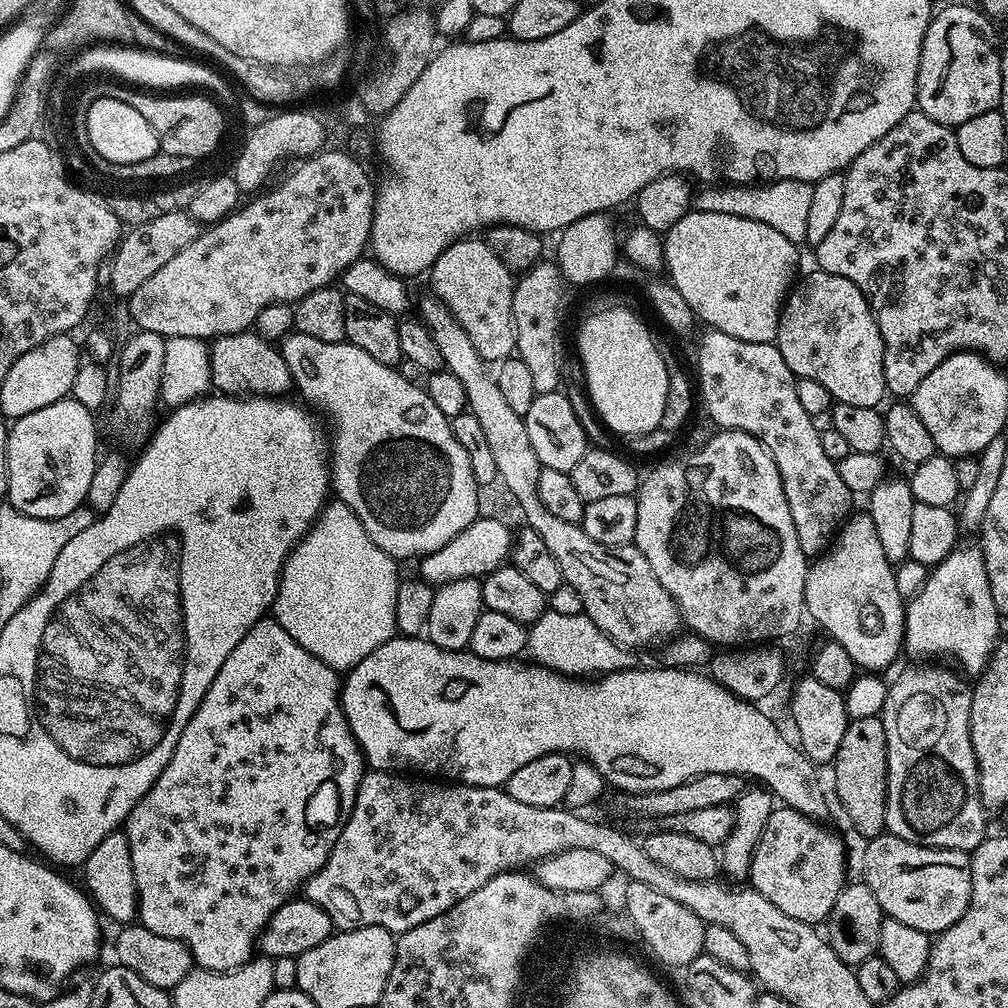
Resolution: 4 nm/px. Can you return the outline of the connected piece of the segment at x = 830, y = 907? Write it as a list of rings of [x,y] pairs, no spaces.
[[[773,807],[770,822],[762,830],[762,838],[752,855],[751,887],[767,898],[790,918],[813,926],[827,921],[834,910],[834,902],[844,888],[844,844],[824,828],[821,821],[811,820],[793,808]]]

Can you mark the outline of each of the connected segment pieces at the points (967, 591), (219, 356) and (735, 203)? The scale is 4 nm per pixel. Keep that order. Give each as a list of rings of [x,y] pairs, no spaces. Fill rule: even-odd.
[[[975,543],[953,548],[948,557],[929,571],[926,582],[919,592],[907,601],[905,607],[905,632],[903,647],[912,656],[949,656],[960,663],[960,668],[971,678],[979,677],[992,659],[992,651],[1001,639],[1002,617],[994,606],[990,594],[990,579],[986,574],[983,550]]]
[[[255,330],[217,336],[211,341],[208,353],[212,388],[217,393],[225,396],[280,398],[293,391],[292,375],[290,366],[286,366],[286,358],[282,358],[275,343],[264,340]]]
[[[777,180],[767,184],[753,184],[745,186],[742,184],[728,184],[727,186],[708,187],[704,186],[693,195],[692,208],[698,211],[717,211],[718,214],[737,215],[738,218],[753,219],[754,222],[762,222],[774,227],[780,234],[795,242],[806,241],[806,217],[810,211],[810,194],[812,184],[802,180]]]

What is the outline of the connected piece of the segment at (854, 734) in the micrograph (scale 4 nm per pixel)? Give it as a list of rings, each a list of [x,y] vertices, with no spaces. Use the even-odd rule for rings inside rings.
[[[879,715],[849,719],[846,734],[842,734],[842,746],[838,746],[838,754],[830,771],[836,783],[836,796],[849,822],[864,838],[881,835],[885,831],[888,747],[884,722]]]

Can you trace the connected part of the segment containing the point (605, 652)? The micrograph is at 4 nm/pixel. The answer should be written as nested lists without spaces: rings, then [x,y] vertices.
[[[546,610],[528,628],[527,655],[535,663],[573,678],[599,678],[612,672],[637,667],[637,653],[623,644],[614,642],[583,612],[558,614]]]

